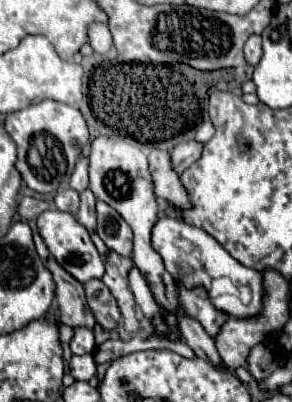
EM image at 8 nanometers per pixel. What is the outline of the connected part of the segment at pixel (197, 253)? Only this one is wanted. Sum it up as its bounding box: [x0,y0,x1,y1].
[151,218,265,318]

